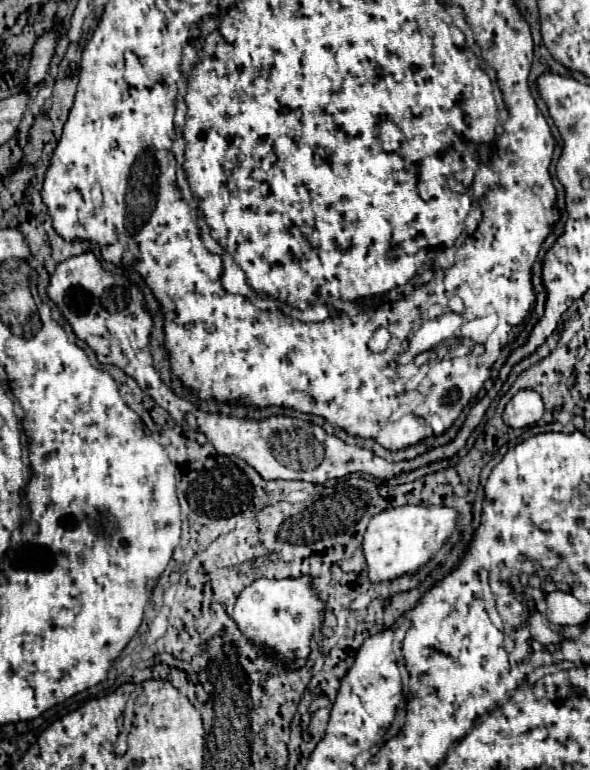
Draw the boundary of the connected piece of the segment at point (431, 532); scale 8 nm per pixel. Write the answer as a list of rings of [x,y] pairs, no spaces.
[[[403,505],[381,511],[369,521],[363,537],[363,555],[367,561],[369,581],[381,583],[417,573],[447,543],[455,527],[457,511],[447,505]]]

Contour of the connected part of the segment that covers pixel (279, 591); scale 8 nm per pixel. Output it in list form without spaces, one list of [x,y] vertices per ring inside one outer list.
[[[311,577],[299,579],[257,579],[251,583],[237,599],[233,619],[245,637],[253,643],[269,647],[277,657],[285,659],[289,669],[303,667],[307,655],[311,653],[309,643],[315,633],[323,625],[323,601],[313,593]]]

